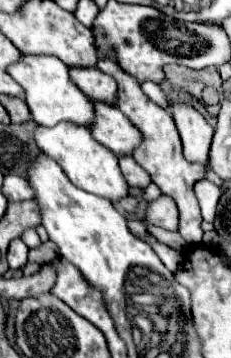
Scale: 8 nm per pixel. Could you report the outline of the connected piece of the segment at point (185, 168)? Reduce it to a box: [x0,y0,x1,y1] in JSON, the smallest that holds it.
[97,55,205,243]

